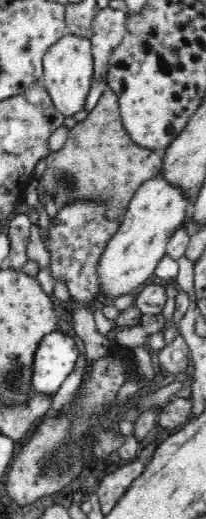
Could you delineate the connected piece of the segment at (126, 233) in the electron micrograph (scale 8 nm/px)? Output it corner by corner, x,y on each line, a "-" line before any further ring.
158,174
146,180
131,198
125,217
119,220
119,230
107,242
99,265
99,283
104,299
128,295
133,288
141,286
166,254
167,242
173,232
184,227
189,218
190,201
183,189
169,183
167,178

